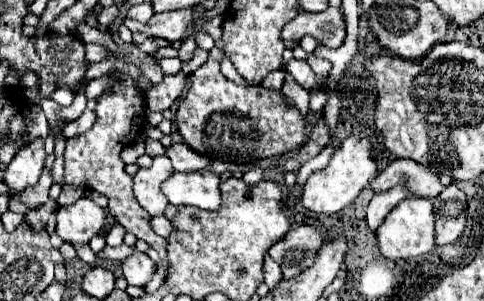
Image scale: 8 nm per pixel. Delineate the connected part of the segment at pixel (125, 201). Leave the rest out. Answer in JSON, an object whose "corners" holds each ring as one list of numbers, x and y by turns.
{"corners":[[113,72,113,88,103,92,97,98,97,122,91,130,81,136,69,138,65,148,65,176,63,184,73,184,81,188,91,188,109,198,109,212,117,218,117,222,139,240,145,240,151,248,159,252,159,262,167,260,167,240,157,236,151,228,151,216,139,206,133,196,133,176,125,172,125,162,121,160,121,150,129,140,135,140,147,124,145,118,145,100,143,90,121,72]]}

